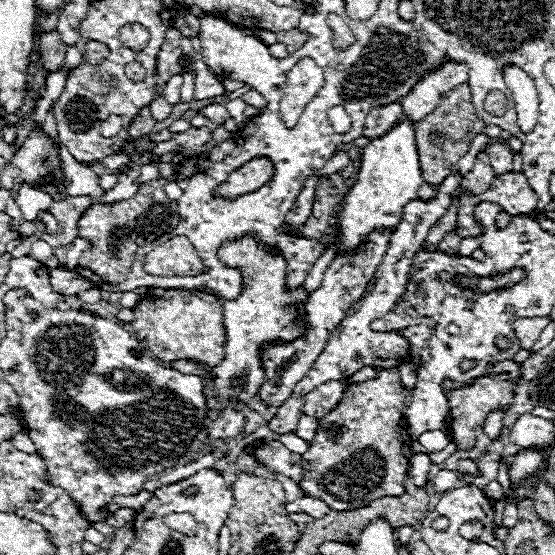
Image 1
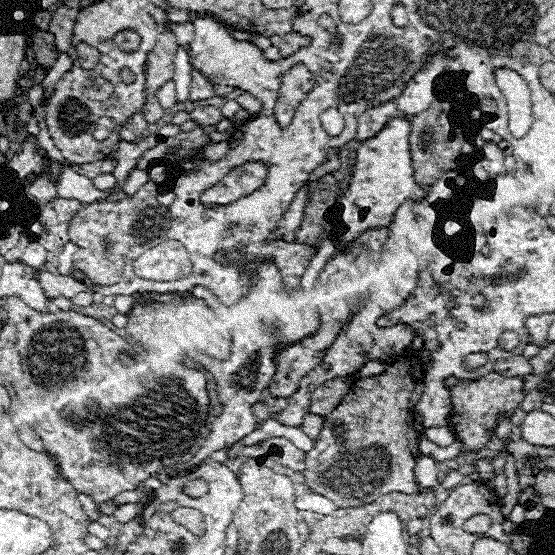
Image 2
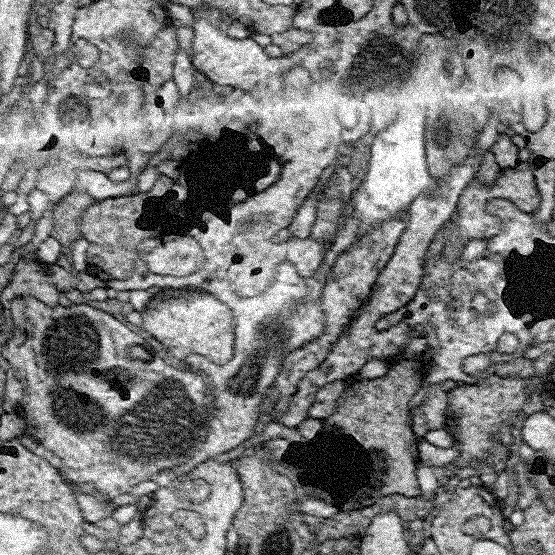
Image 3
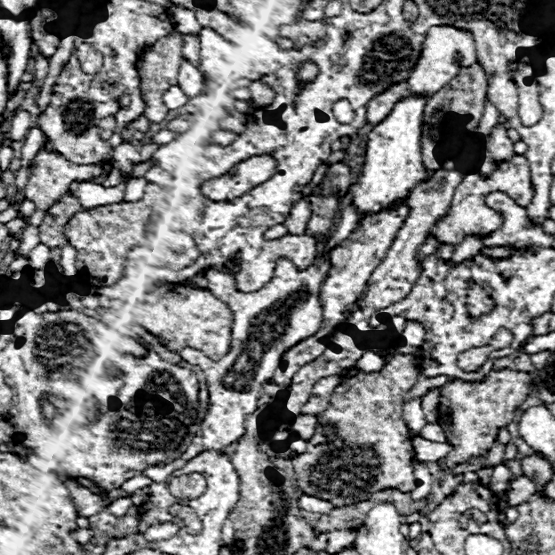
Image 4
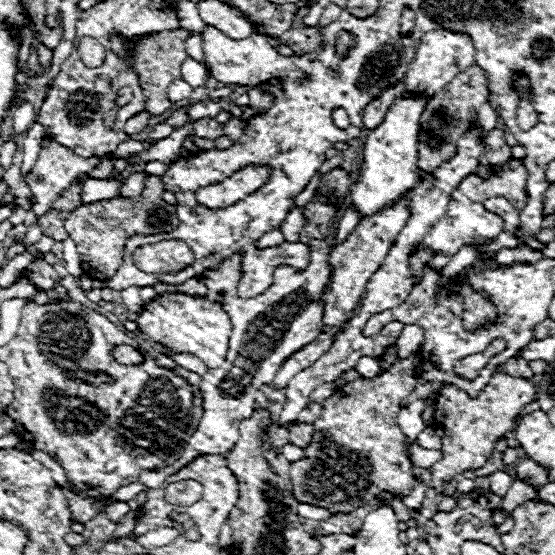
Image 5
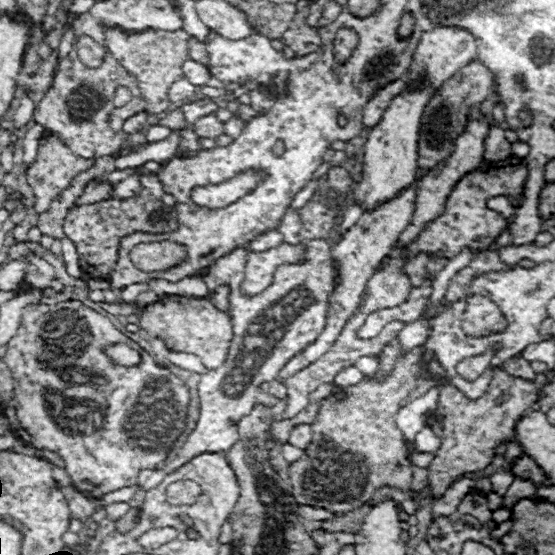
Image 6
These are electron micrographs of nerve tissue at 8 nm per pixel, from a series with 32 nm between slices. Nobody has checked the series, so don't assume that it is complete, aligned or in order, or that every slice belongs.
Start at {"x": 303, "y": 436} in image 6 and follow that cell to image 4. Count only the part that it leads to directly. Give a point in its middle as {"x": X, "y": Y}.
{"x": 305, "y": 426}

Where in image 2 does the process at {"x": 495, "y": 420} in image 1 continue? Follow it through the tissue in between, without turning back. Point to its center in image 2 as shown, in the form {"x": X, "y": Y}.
{"x": 504, "y": 426}

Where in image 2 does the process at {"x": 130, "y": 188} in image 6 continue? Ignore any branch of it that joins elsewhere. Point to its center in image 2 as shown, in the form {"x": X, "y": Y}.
{"x": 139, "y": 178}

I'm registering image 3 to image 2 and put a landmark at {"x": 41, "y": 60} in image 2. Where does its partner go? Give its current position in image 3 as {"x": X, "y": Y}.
{"x": 41, "y": 57}

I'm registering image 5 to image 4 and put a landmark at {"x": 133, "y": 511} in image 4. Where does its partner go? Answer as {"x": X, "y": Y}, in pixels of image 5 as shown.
{"x": 130, "y": 517}

